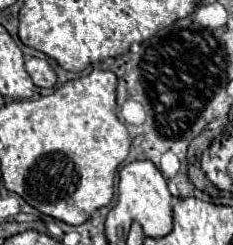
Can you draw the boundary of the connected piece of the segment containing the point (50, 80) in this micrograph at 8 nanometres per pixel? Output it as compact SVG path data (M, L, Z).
M31 57L25 61L25 69L27 73L31 75L33 83L37 87L53 87L57 83L57 75L53 71L53 67L45 61L45 59L39 59L39 57Z

